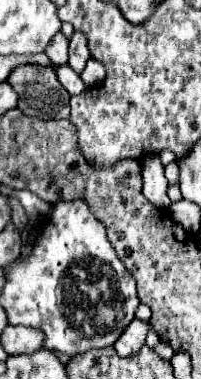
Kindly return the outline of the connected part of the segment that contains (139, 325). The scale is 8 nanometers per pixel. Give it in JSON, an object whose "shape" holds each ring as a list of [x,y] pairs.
{"shape":[[[134,318],[126,330],[120,334],[120,338],[114,342],[114,348],[118,354],[122,356],[130,356],[136,354],[144,342],[146,342],[146,334],[148,334],[148,322],[142,322],[138,318]]]}

